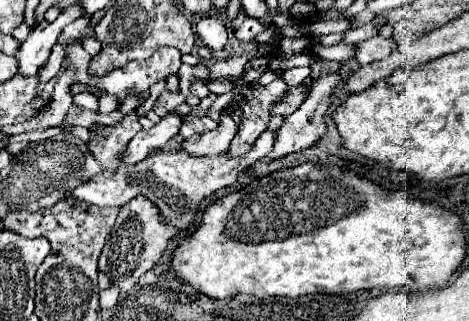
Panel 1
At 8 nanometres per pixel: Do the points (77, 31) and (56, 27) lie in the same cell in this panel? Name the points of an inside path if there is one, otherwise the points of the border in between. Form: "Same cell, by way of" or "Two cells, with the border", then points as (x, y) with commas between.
Two cells, with the border (56, 45), (56, 40), (60, 37), (60, 32), (63, 32), (64, 26), (68, 26), (68, 24), (79, 20), (85, 15)

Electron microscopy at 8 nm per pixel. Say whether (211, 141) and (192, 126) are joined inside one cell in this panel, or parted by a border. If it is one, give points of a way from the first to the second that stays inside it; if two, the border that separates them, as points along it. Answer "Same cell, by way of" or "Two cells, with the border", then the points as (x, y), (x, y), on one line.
Two cells, with the border (185, 139), (189, 138), (190, 136), (202, 135), (206, 132), (217, 130), (219, 123)

